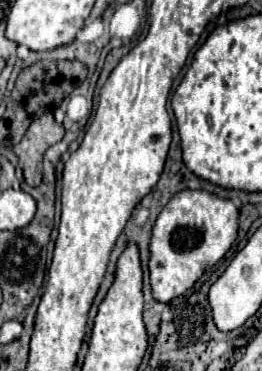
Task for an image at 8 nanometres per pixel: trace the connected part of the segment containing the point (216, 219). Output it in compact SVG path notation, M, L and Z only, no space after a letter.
M186 189L176 193L158 215L150 241L150 285L158 301L170 303L188 291L202 273L218 263L238 235L238 207L232 199L216 197L208 191Z

